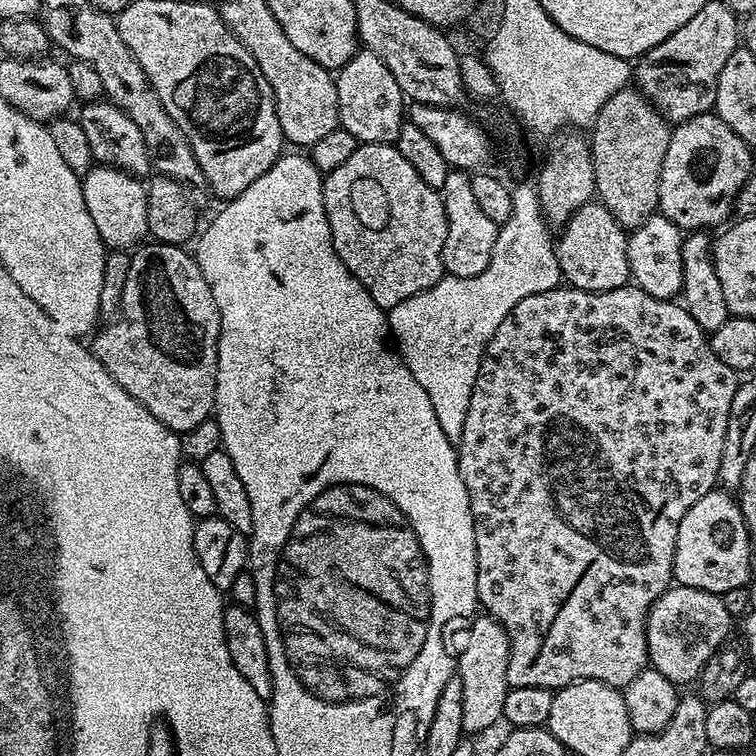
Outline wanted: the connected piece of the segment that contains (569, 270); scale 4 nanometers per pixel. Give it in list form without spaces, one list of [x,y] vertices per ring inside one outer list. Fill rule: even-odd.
[[[599,202],[583,204],[563,225],[556,257],[560,263],[560,275],[573,288],[587,292],[605,292],[625,287],[629,283],[628,237],[629,233],[617,222],[614,214]]]

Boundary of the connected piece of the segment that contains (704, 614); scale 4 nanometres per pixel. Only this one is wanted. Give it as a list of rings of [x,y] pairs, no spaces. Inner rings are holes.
[[[673,586],[666,589],[652,603],[646,622],[646,642],[648,643],[648,658],[651,667],[658,669],[670,682],[677,686],[688,684],[699,677],[706,662],[716,651],[725,647],[728,635],[732,632],[734,616],[727,612],[721,597],[715,592],[698,590],[697,588],[681,588]]]

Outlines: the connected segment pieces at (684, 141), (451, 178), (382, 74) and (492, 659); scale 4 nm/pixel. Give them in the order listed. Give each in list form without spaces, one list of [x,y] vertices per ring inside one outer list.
[[[715,111],[703,112],[672,128],[660,175],[659,211],[682,230],[712,230],[733,211],[738,190],[753,175],[753,149]]]
[[[450,170],[446,174],[446,182],[438,191],[448,219],[446,242],[442,242],[445,273],[458,278],[474,278],[474,274],[482,274],[482,270],[490,266],[498,226],[490,222],[490,218],[486,218],[486,213],[478,206],[472,189],[472,176],[467,171]]]
[[[358,50],[335,73],[338,90],[340,127],[346,129],[360,144],[395,144],[398,130],[406,122],[406,97],[394,82],[394,74],[386,70],[386,62],[378,54]]]
[[[487,614],[477,615],[472,622],[460,656],[458,652],[458,675],[462,682],[462,726],[468,734],[484,732],[487,728],[494,727],[496,723],[498,725],[501,723],[502,702],[506,702],[509,690],[510,666],[510,642],[507,630]]]

